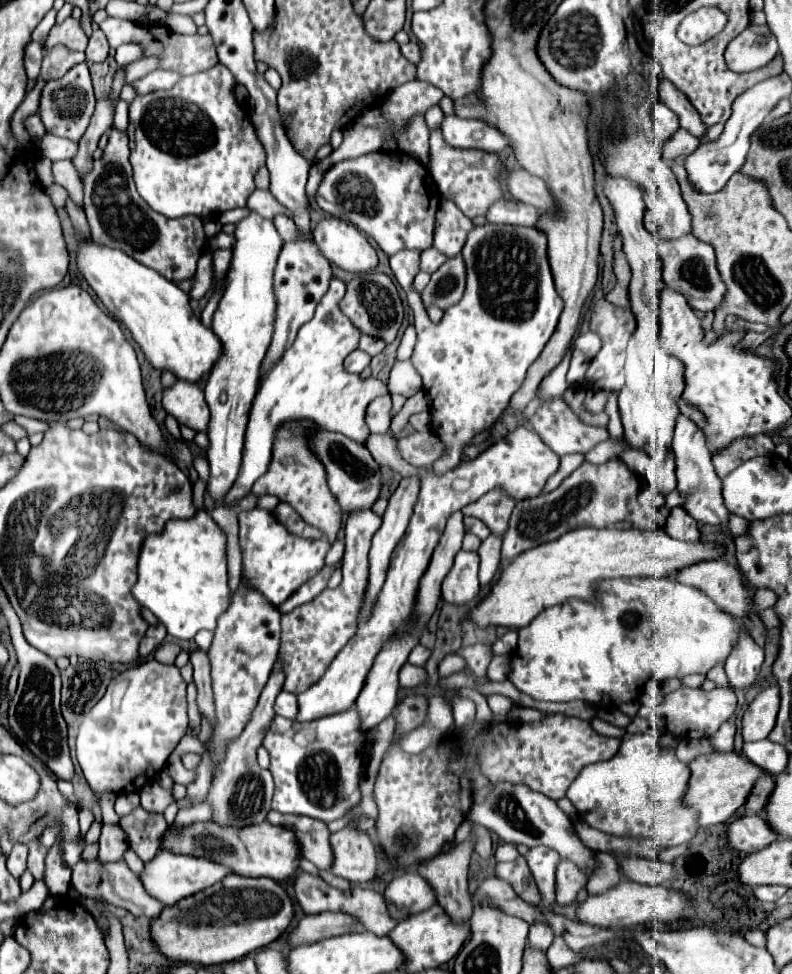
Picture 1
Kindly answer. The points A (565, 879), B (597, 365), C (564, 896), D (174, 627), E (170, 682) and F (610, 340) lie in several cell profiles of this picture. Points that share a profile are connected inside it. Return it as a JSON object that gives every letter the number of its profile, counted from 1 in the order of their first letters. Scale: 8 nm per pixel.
{"A":1,"B":2,"C":1,"D":3,"E":4,"F":2}

